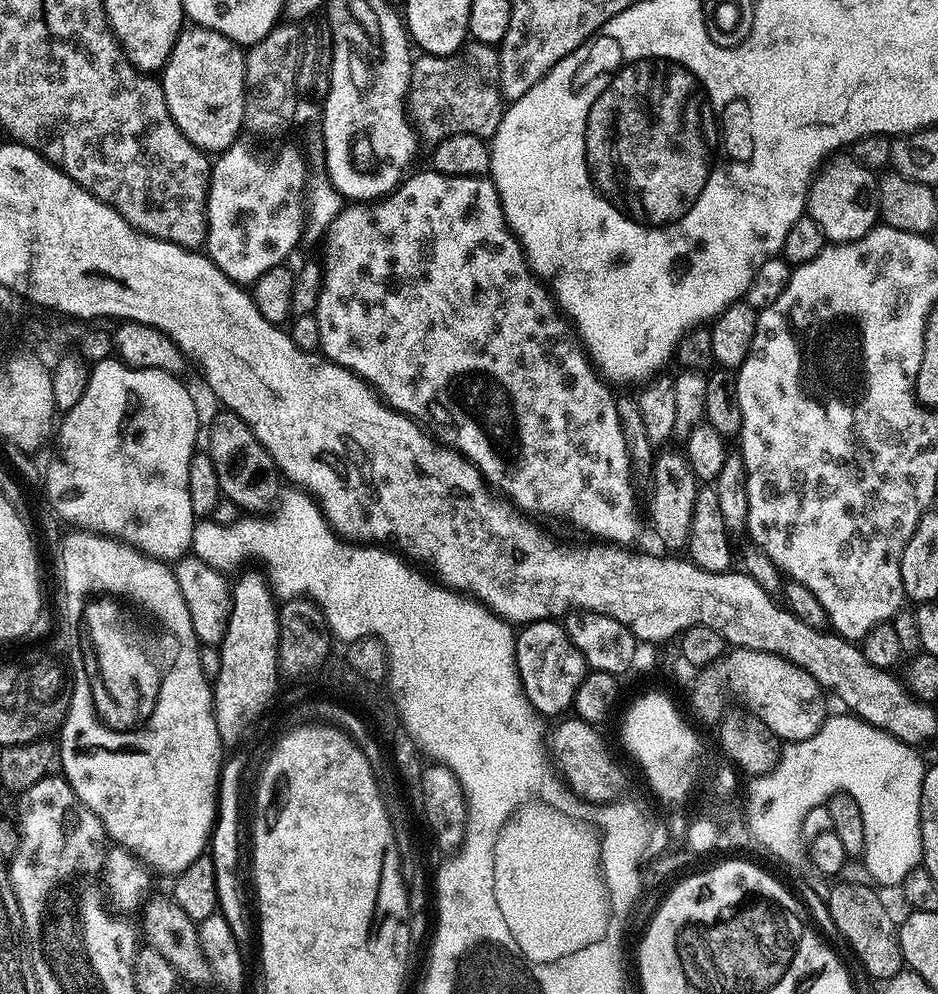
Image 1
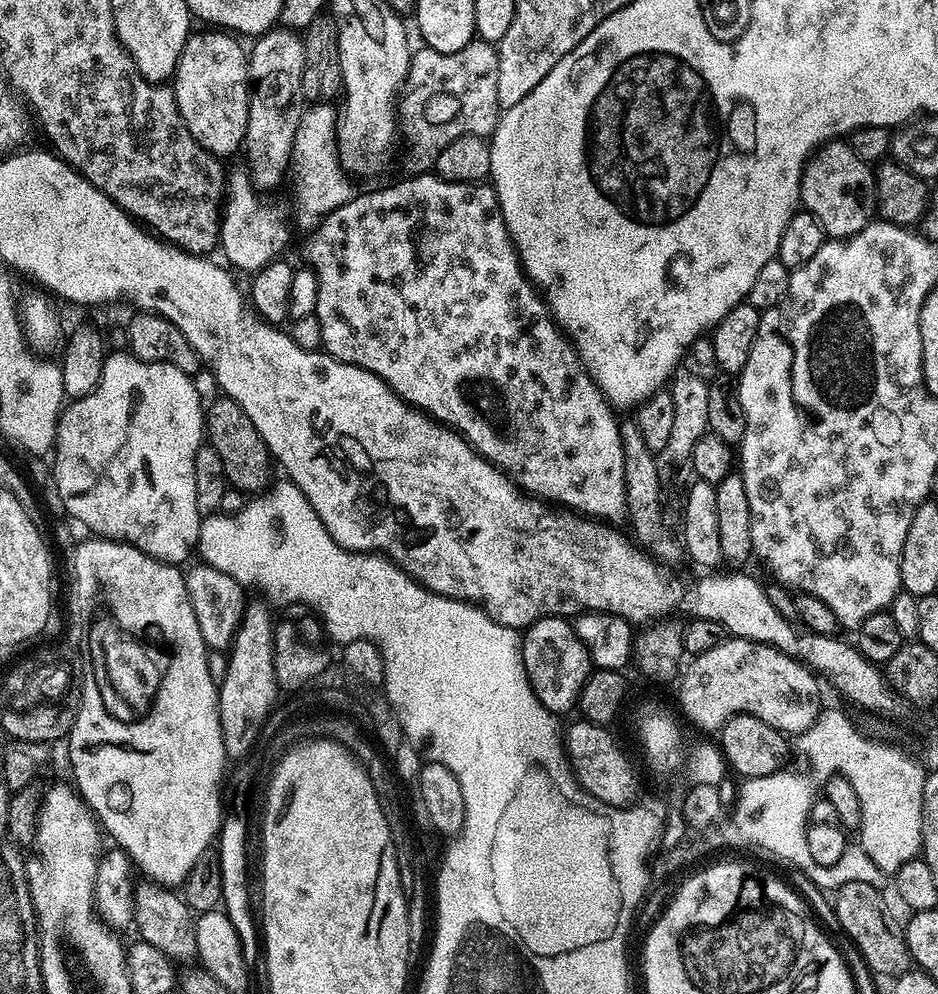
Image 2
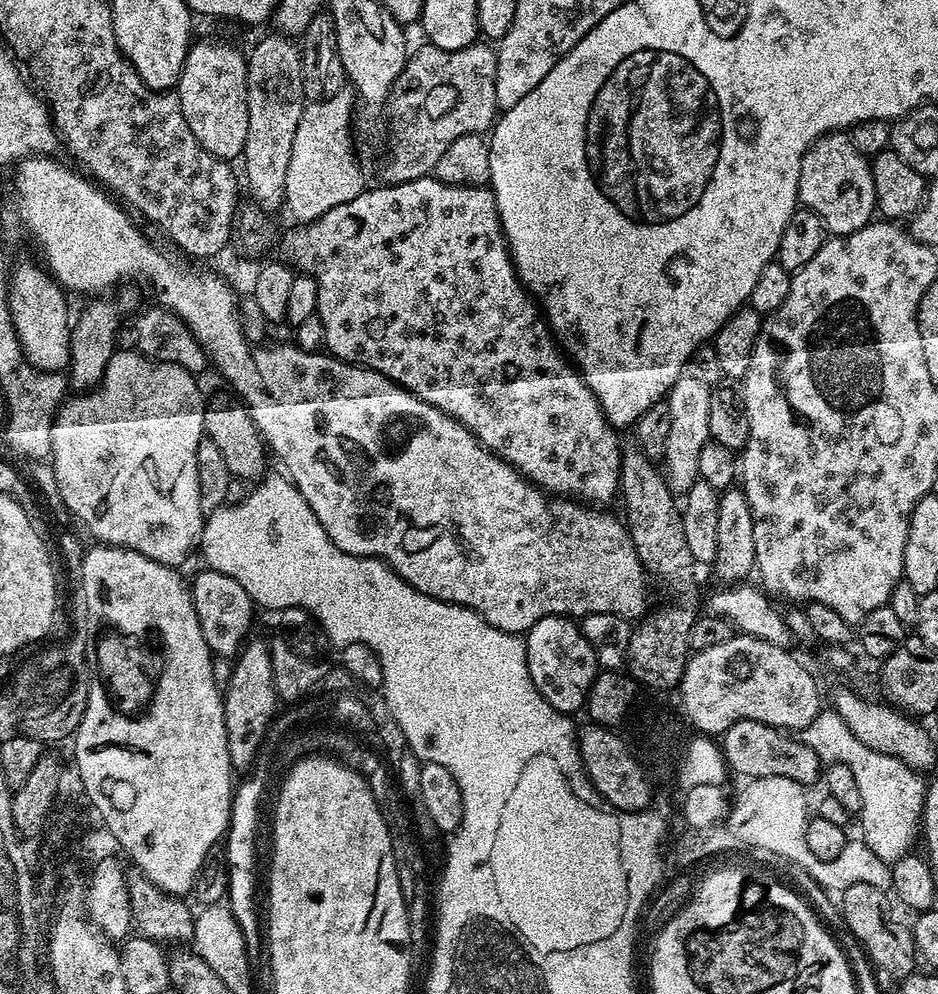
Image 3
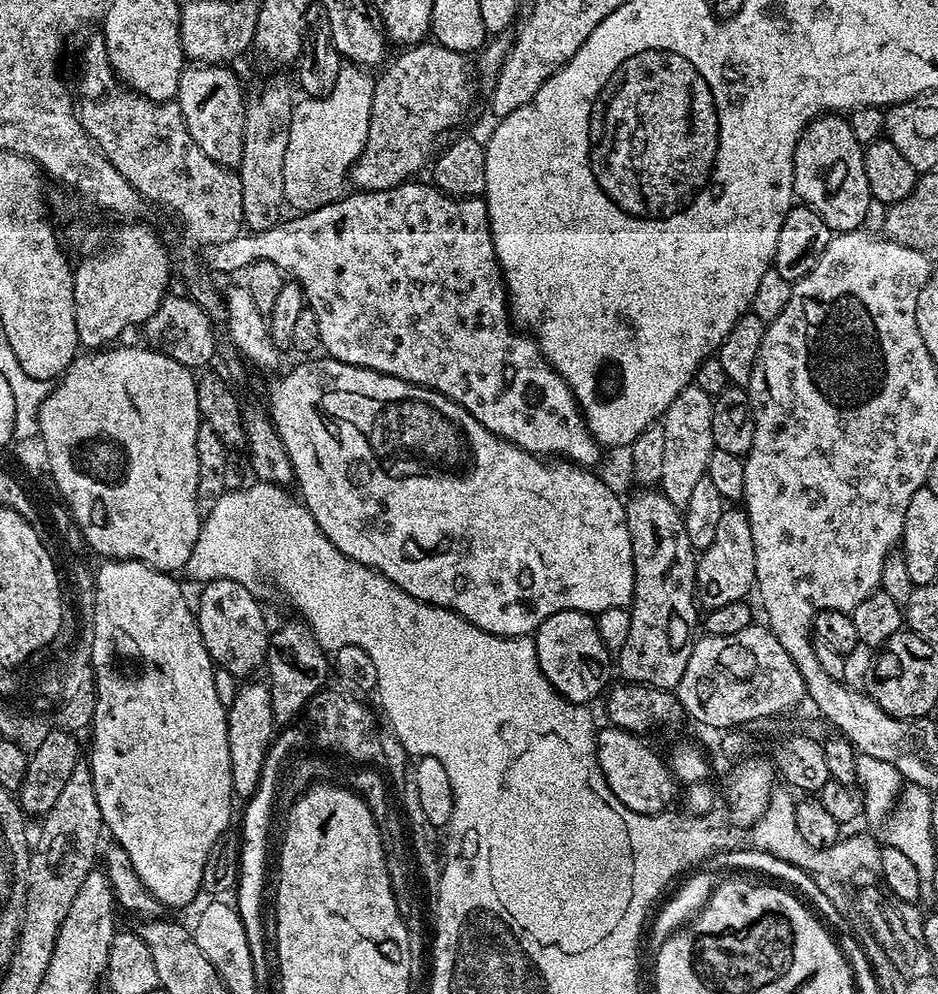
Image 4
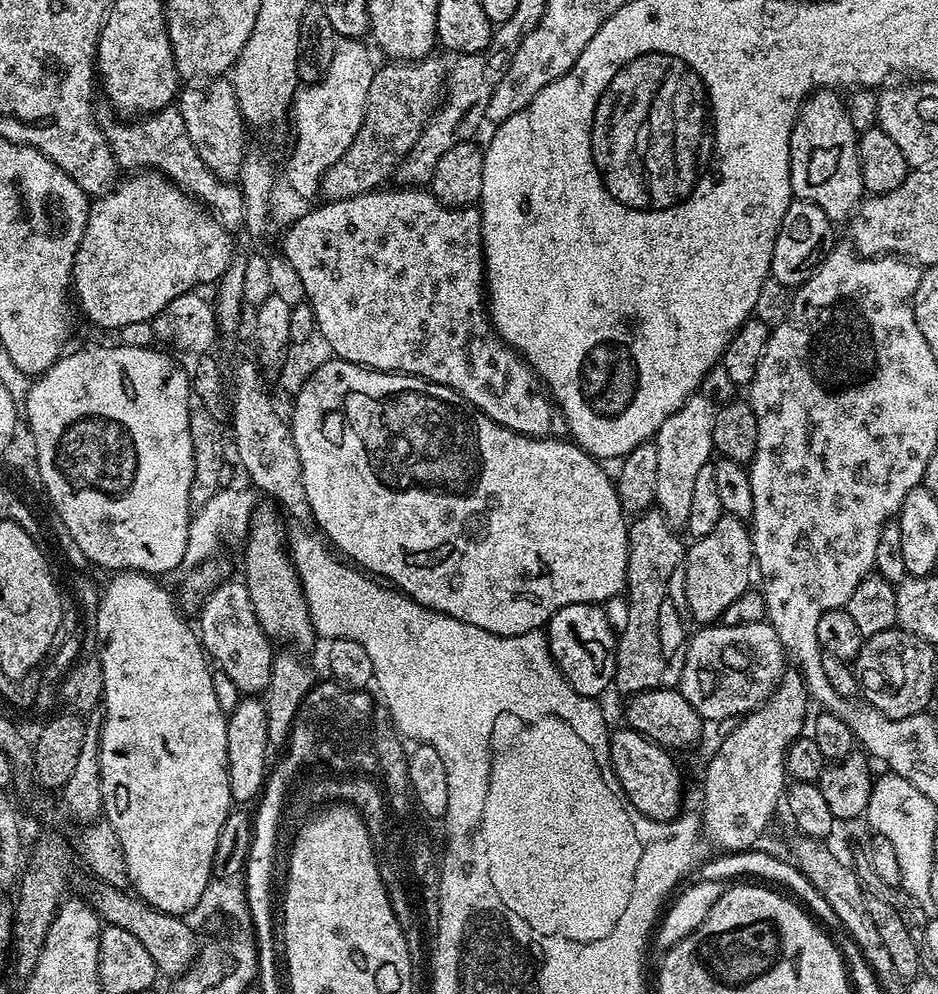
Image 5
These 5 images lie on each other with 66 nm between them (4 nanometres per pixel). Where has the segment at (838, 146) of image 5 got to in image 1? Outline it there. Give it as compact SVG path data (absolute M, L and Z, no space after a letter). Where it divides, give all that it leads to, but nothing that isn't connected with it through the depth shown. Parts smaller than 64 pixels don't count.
M851 158L833 159L817 171L808 191L807 215L822 226L825 241L833 244L849 244L860 240L869 229L877 227L880 220L880 193L878 176L867 172Z

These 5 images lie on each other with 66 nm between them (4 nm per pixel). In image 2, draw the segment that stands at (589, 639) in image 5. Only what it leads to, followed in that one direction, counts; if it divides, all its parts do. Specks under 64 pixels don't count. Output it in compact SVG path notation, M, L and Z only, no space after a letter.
M547 616L529 624L522 636L520 653L538 702L542 702L542 706L546 706L553 714L568 712L571 708L573 711L580 699L582 686L594 670L586 646L578 638L575 627L562 616Z

